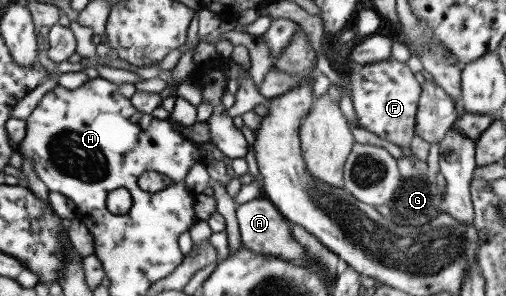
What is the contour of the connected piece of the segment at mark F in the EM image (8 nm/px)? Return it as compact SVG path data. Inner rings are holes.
M391 58L390 60L384 60L384 62L358 66L352 72L343 75L348 76L349 97L359 126L395 145L398 144L409 148L410 139L415 133L415 112L421 86L414 79L414 74L408 66Z

